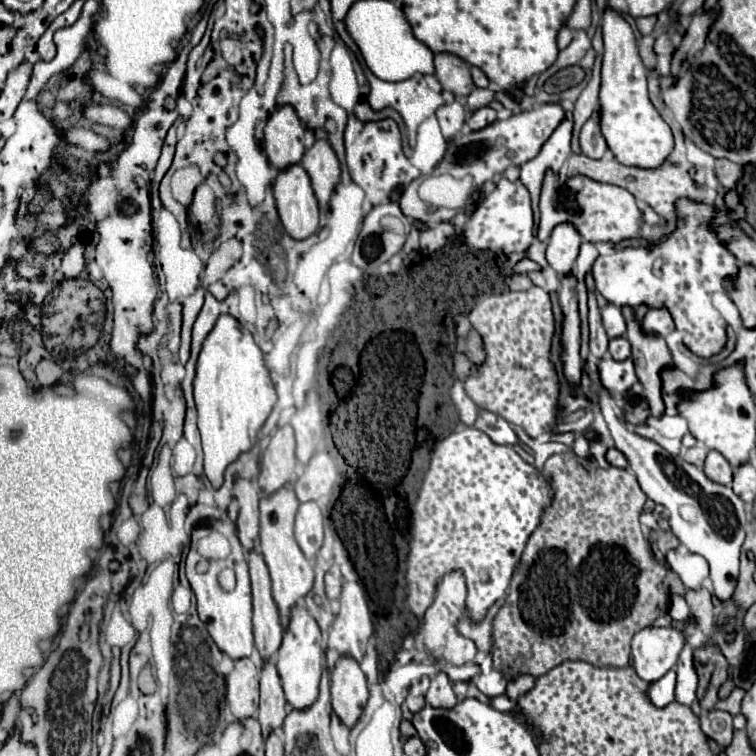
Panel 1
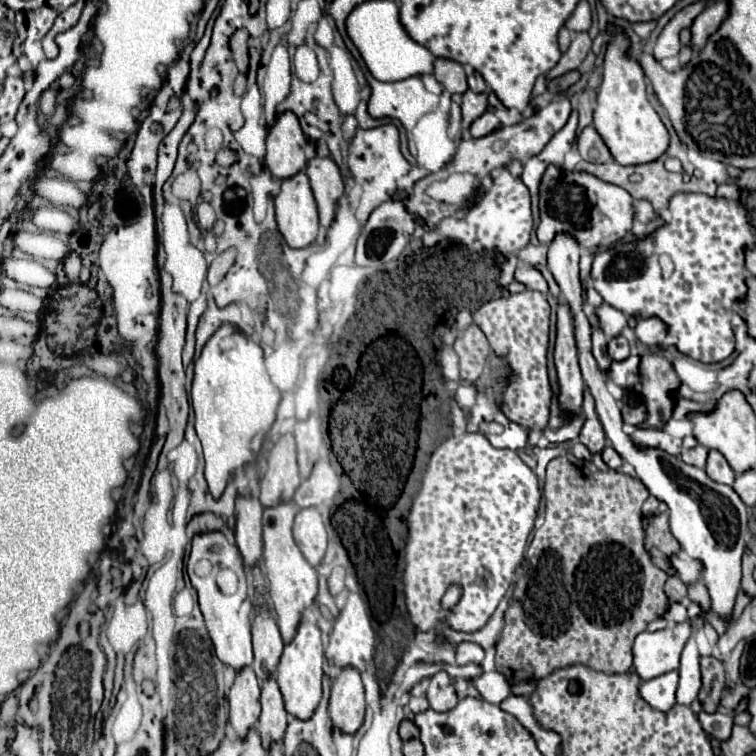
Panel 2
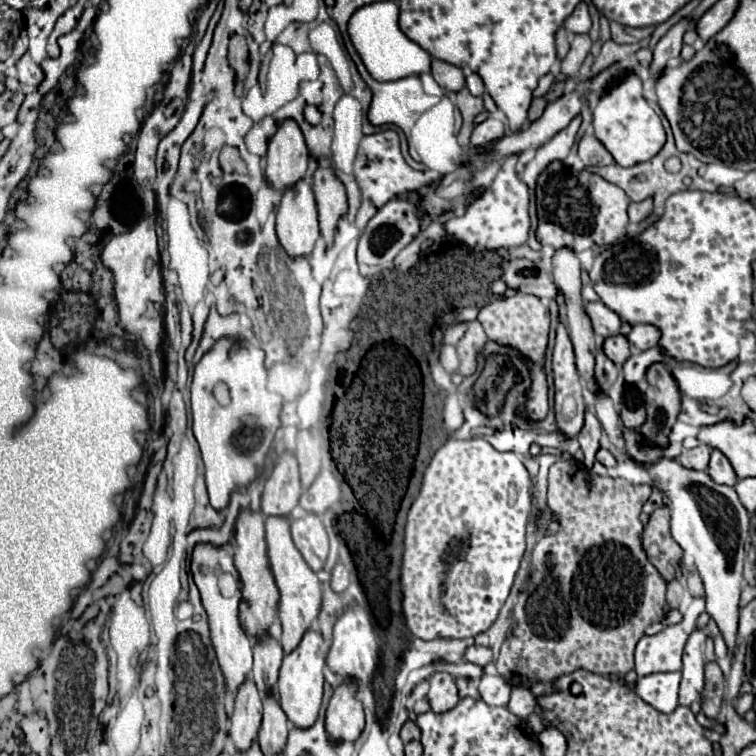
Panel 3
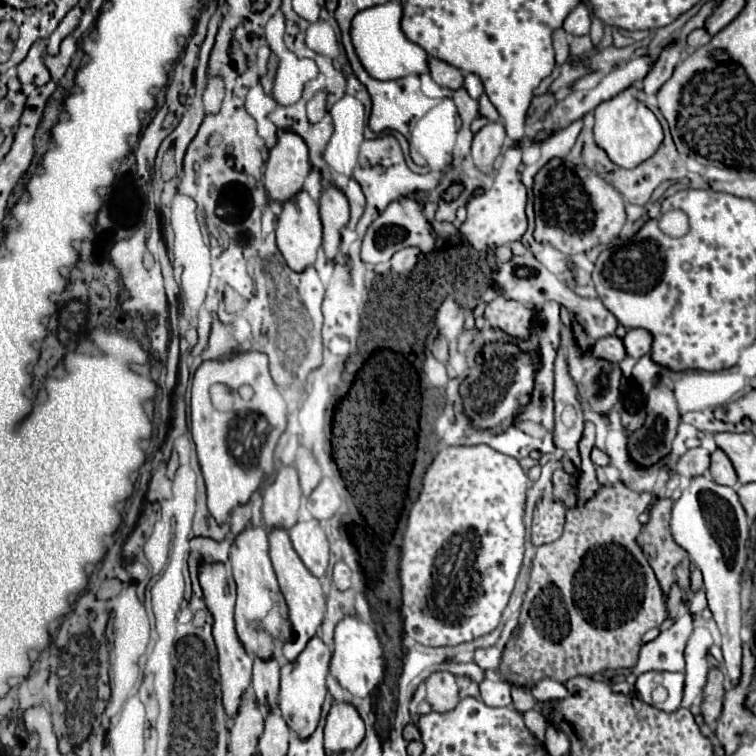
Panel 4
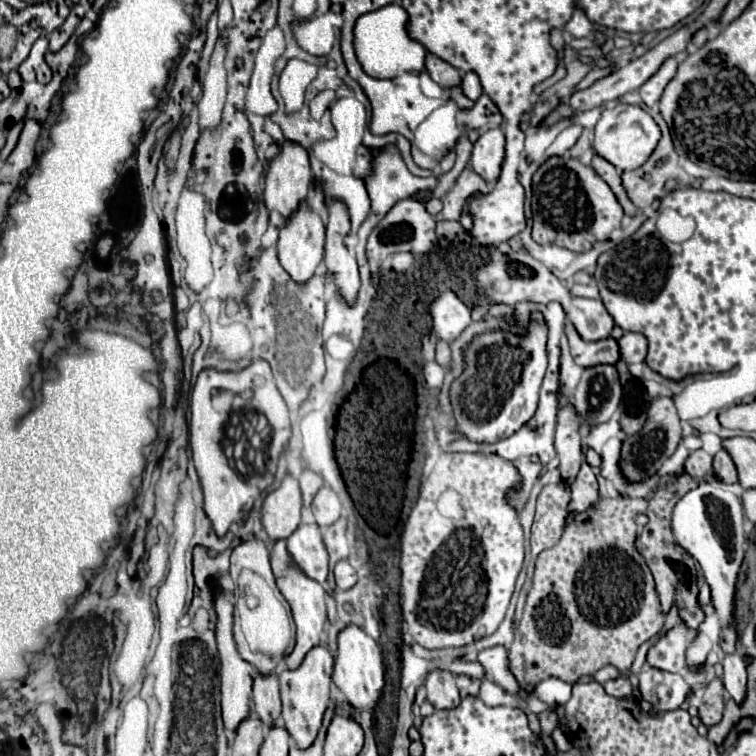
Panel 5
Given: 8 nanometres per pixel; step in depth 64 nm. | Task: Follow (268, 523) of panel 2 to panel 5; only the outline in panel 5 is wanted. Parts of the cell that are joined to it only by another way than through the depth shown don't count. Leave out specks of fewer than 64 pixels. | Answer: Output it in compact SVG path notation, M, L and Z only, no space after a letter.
M278 540L274 542L274 552L272 552L272 570L274 570L274 576L276 576L276 582L278 582L278 588L280 592L284 594L284 598L288 600L290 608L292 608L292 618L296 622L296 646L292 650L292 654L286 656L286 666L288 670L296 670L304 656L316 646L316 644L322 644L320 642L320 636L322 636L322 630L324 630L324 624L326 624L326 590L312 578L308 578L304 572L300 572L294 564L292 564L292 558L286 550L286 542L284 540Z

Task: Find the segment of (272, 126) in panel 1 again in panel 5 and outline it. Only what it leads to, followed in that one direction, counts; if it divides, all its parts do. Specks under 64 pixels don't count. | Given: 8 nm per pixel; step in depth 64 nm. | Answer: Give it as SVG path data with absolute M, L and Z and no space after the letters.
M284 142L280 154L270 162L270 168L268 168L268 174L266 174L264 204L266 204L268 212L276 210L284 216L284 220L288 220L292 216L292 212L296 212L296 208L300 208L300 204L306 200L312 182L314 182L314 176L312 176L312 170L310 170L308 152L294 142Z

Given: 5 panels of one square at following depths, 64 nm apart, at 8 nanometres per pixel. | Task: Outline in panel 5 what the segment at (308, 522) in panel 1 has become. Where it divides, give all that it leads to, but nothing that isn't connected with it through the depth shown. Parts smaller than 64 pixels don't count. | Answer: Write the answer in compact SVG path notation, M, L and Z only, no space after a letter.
M300 524L286 540L292 562L312 580L324 584L328 578L328 552L316 524Z

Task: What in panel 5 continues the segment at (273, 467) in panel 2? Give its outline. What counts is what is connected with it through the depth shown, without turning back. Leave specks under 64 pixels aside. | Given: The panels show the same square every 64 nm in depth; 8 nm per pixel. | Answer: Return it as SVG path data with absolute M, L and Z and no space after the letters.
M286 474L282 486L270 492L262 506L262 526L272 542L286 540L300 526L302 496L298 480Z

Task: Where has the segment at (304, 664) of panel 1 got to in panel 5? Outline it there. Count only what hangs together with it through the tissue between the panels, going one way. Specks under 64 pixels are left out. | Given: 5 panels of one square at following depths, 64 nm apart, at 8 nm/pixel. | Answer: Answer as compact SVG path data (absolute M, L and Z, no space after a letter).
M316 646L306 654L300 668L282 670L278 676L280 694L282 694L282 724L288 730L288 734L294 738L298 748L310 748L322 726L322 718L330 700L332 668L334 668L332 654L324 646Z

